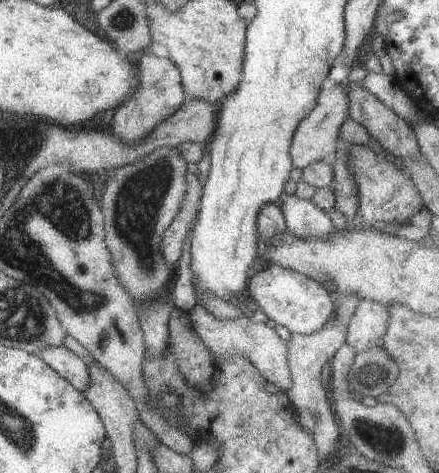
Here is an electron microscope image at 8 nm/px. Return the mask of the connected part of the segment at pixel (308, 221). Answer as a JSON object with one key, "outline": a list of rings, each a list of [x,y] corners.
{"outline":[[[287,195],[281,199],[278,206],[284,214],[288,231],[296,238],[326,240],[337,231],[328,214],[316,208],[309,200]]]}

